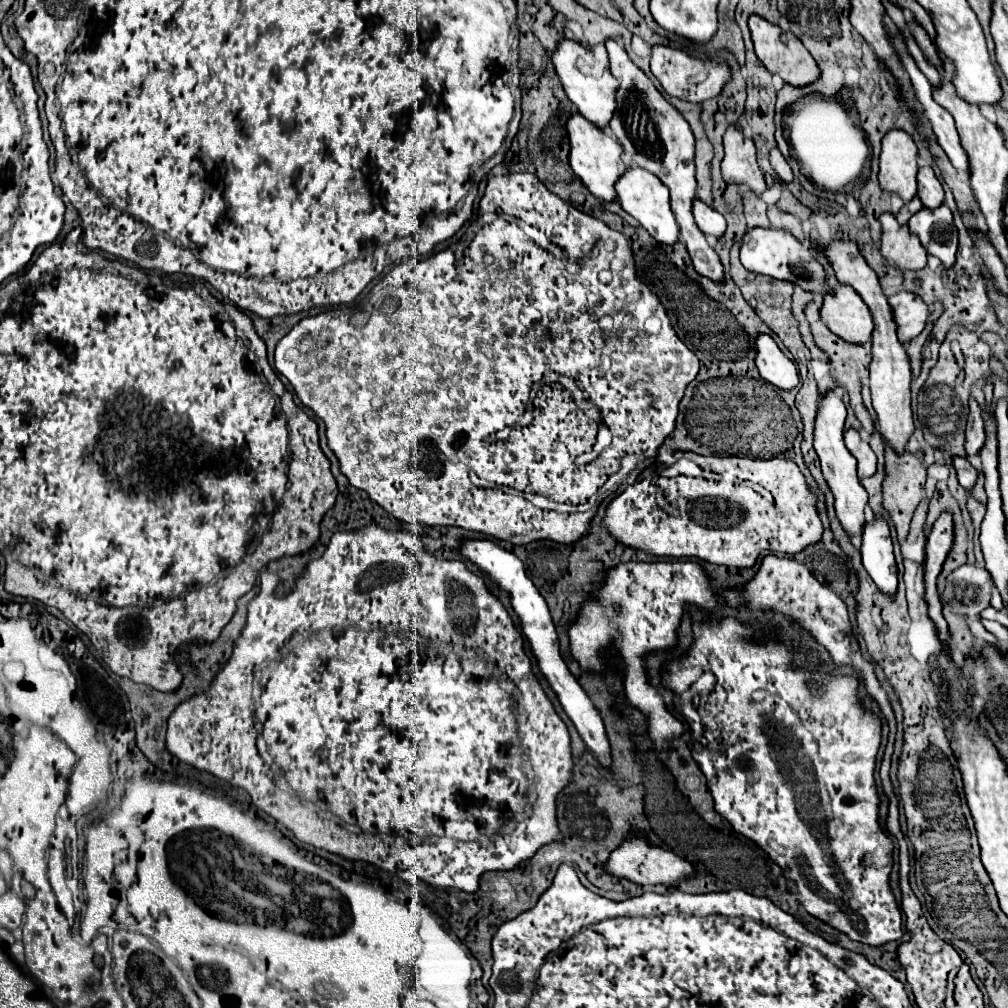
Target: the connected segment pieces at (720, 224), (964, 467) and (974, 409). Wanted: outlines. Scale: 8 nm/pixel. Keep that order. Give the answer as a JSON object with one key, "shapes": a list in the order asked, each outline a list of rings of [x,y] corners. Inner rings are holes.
{"shapes":[[[[694,200],[692,204],[692,216],[698,224],[698,228],[706,234],[706,236],[712,236],[712,238],[720,238],[726,230],[726,220],[720,212],[716,212],[712,206],[704,204],[702,200]]],[[[952,456],[952,466],[954,466],[956,474],[958,474],[960,486],[970,490],[974,486],[974,482],[976,482],[976,476],[978,476],[976,468],[966,458],[962,458],[962,456]]],[[[970,398],[970,414],[968,414],[968,422],[966,422],[966,442],[964,442],[964,450],[966,456],[972,458],[976,456],[986,440],[986,430],[984,430],[984,420],[982,420],[982,410],[978,408],[978,404]]]]}

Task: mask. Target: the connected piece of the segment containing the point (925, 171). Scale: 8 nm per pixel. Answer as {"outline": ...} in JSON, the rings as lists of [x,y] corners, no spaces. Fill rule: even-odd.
{"outline":[[[922,166],[918,170],[918,196],[926,208],[938,208],[944,200],[942,184],[930,166]]]}

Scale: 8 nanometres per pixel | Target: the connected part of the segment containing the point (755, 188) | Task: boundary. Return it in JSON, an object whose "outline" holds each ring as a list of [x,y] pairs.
{"outline":[[[730,126],[724,134],[722,176],[728,184],[746,184],[754,194],[766,192],[766,180],[756,162],[756,148],[752,138]]]}

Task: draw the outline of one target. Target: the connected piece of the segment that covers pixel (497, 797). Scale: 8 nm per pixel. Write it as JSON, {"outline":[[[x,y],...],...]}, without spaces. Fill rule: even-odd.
{"outline":[[[372,524],[372,526],[368,526],[368,528],[362,528],[360,532],[336,532],[336,534],[332,536],[332,540],[330,540],[326,552],[322,554],[322,558],[310,562],[308,568],[306,568],[306,572],[296,580],[296,588],[294,588],[294,592],[290,592],[290,594],[286,594],[286,596],[278,596],[278,594],[276,594],[278,584],[280,584],[280,578],[276,578],[274,574],[262,574],[262,590],[260,590],[260,594],[248,604],[248,622],[246,622],[246,626],[244,626],[244,638],[236,642],[236,648],[234,648],[232,658],[230,658],[228,664],[216,674],[216,678],[214,678],[214,682],[212,682],[212,686],[210,686],[208,692],[204,692],[204,694],[196,694],[194,698],[182,702],[182,704],[172,712],[172,716],[168,718],[166,748],[168,748],[170,754],[174,754],[176,758],[188,762],[190,766],[194,766],[194,768],[198,768],[198,770],[206,770],[206,772],[214,774],[216,778],[230,782],[232,786],[244,788],[244,790],[250,794],[252,802],[254,802],[260,810],[264,810],[264,812],[270,814],[276,822],[280,822],[282,826],[286,826],[288,830],[292,830],[294,836],[296,836],[300,842],[312,844],[312,846],[316,846],[316,848],[324,848],[324,850],[334,852],[334,854],[340,854],[340,856],[344,856],[344,858],[348,858],[348,860],[366,860],[366,862],[370,862],[370,864],[374,864],[374,866],[378,866],[378,868],[382,868],[382,870],[388,870],[388,872],[392,872],[392,874],[396,874],[398,878],[408,880],[408,882],[424,880],[424,882],[428,882],[428,884],[432,884],[432,886],[438,886],[438,888],[458,888],[458,890],[464,890],[464,892],[476,892],[476,890],[478,890],[478,878],[480,878],[482,872],[488,872],[488,870],[490,870],[490,872],[494,872],[494,870],[512,870],[512,868],[518,866],[518,862],[532,858],[534,852],[536,852],[540,846],[544,846],[544,844],[548,844],[548,842],[552,842],[552,840],[562,840],[562,836],[560,836],[560,832],[558,832],[558,826],[556,826],[556,794],[568,784],[570,774],[572,774],[570,736],[568,736],[566,724],[564,724],[564,722],[560,720],[560,716],[554,712],[550,700],[546,698],[544,690],[540,688],[540,684],[538,684],[538,680],[536,680],[536,676],[534,676],[534,672],[532,672],[532,668],[530,668],[530,658],[526,656],[526,652],[524,652],[524,648],[522,648],[522,636],[520,636],[520,632],[514,628],[512,618],[508,616],[506,608],[504,608],[504,606],[502,606],[502,604],[488,592],[484,580],[482,580],[478,574],[472,574],[460,560],[456,560],[456,562],[436,560],[434,556],[430,556],[430,554],[426,552],[426,548],[422,546],[422,542],[420,542],[420,538],[418,538],[416,534],[408,534],[408,532],[384,532],[384,530],[380,530],[378,526]],[[334,626],[336,626],[336,630],[346,628],[346,626],[354,626],[356,632],[320,632],[320,630],[334,630]],[[508,802],[510,802],[510,808],[512,808],[510,812],[504,810],[504,808],[508,808]],[[314,804],[322,810],[322,814],[326,814],[326,812],[328,812],[328,814],[334,814],[334,818],[340,820],[340,822],[344,822],[344,824],[358,824],[362,832],[360,832],[360,834],[354,834],[354,832],[346,830],[344,826],[340,826],[338,822],[334,822],[334,820],[330,820],[330,818],[324,818],[324,816],[320,814],[320,810],[318,810]],[[512,812],[514,812],[514,818],[508,820],[508,828],[510,828],[508,832],[510,832],[510,834],[498,832],[500,826],[502,826],[502,822],[504,822],[504,818],[500,820],[500,816],[512,816]],[[398,832],[408,832],[408,836],[412,836],[412,838],[422,838],[426,832],[428,832],[428,834],[420,840],[420,844],[410,844],[410,840],[408,840],[406,836],[398,834]]]}

